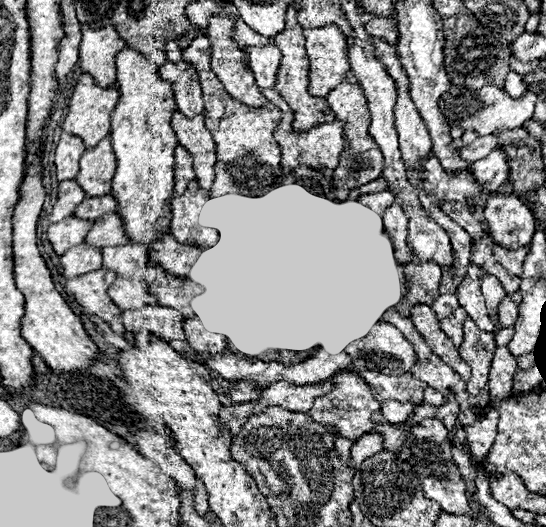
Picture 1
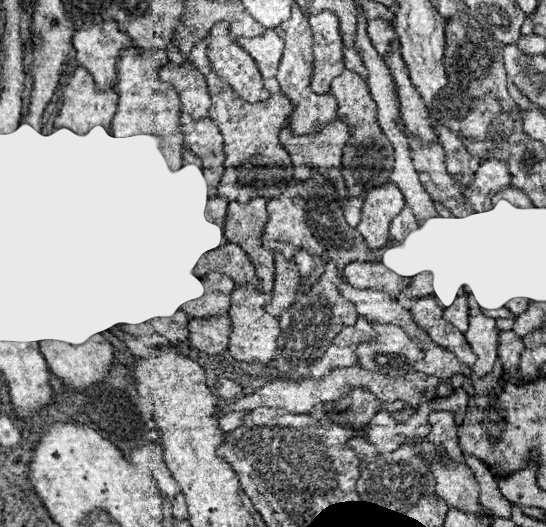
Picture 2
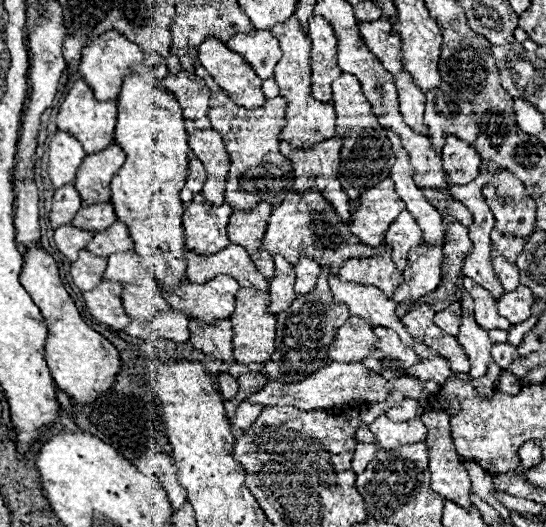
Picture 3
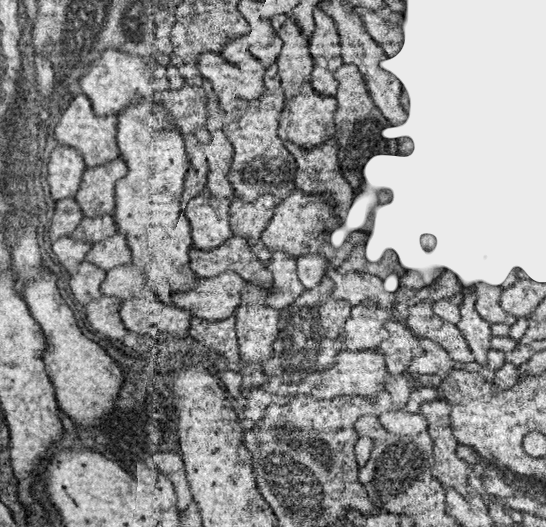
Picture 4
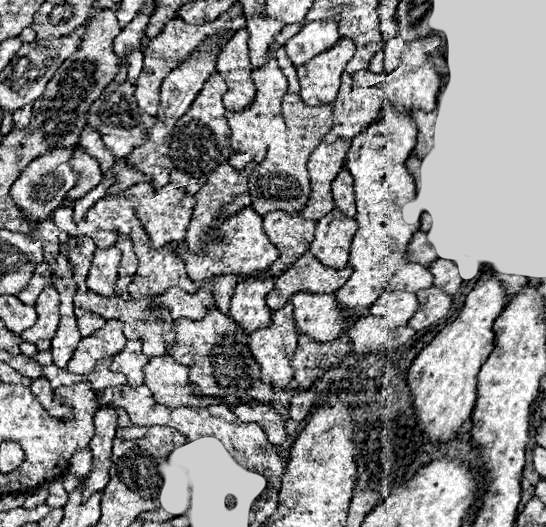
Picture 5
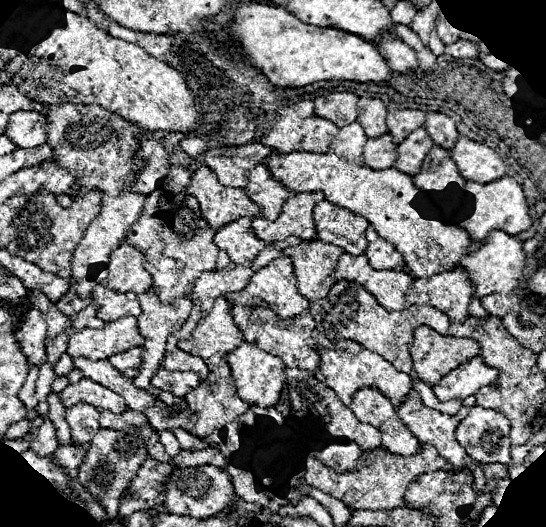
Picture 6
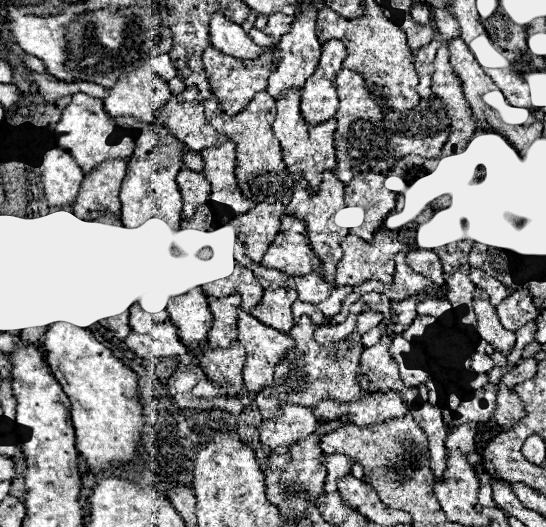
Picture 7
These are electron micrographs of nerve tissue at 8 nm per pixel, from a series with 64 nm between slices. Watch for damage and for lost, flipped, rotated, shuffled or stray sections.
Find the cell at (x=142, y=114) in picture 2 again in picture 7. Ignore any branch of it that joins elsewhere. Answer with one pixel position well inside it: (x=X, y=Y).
(x=152, y=209)

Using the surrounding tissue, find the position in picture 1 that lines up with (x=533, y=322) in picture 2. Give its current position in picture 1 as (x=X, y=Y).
(x=526, y=338)

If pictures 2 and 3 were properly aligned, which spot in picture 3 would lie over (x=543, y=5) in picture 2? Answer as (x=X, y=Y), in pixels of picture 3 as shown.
(x=537, y=5)

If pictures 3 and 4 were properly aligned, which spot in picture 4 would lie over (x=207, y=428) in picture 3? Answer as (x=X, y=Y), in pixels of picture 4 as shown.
(x=209, y=419)

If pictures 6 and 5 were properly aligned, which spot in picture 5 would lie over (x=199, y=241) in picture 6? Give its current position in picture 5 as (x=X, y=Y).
(x=223, y=343)

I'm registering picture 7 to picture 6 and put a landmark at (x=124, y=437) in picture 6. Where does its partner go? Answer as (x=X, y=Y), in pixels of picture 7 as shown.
(x=502, y=268)

